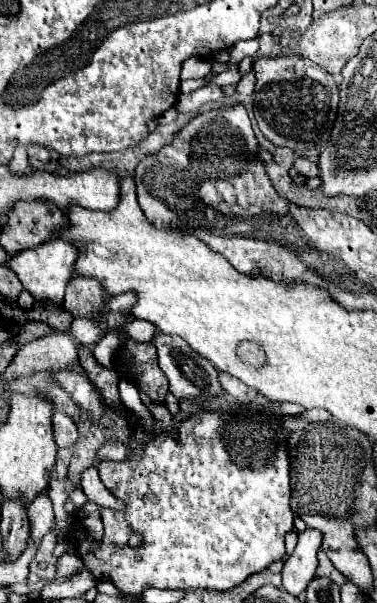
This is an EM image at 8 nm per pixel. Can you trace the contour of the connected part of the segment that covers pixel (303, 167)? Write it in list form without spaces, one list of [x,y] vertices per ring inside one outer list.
[[[296,157],[294,169],[296,169],[300,175],[304,175],[304,177],[316,177],[316,175],[318,175],[316,163],[312,163],[312,161],[306,159],[306,157]]]

